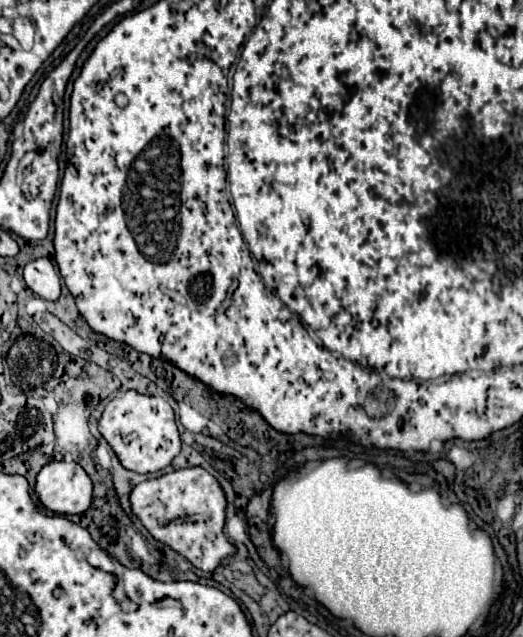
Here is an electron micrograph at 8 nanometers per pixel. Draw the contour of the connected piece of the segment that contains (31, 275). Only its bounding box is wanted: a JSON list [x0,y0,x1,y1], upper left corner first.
[23,259,61,300]

